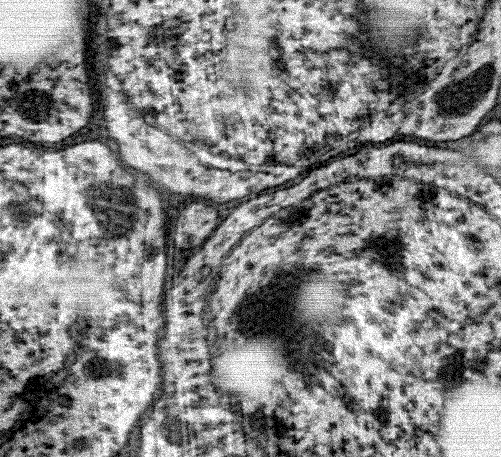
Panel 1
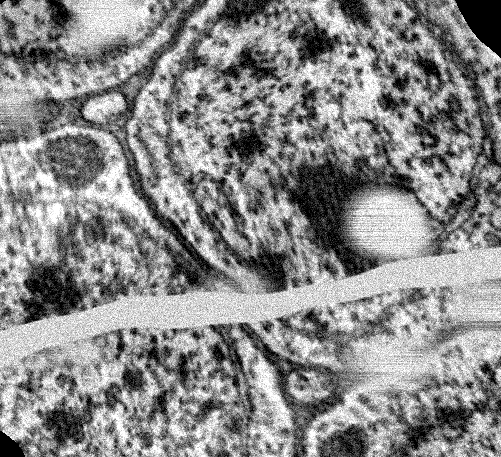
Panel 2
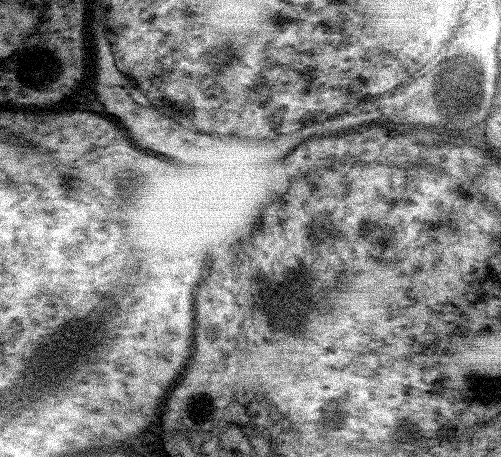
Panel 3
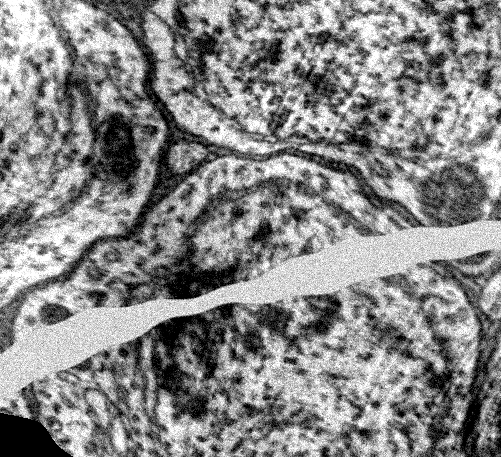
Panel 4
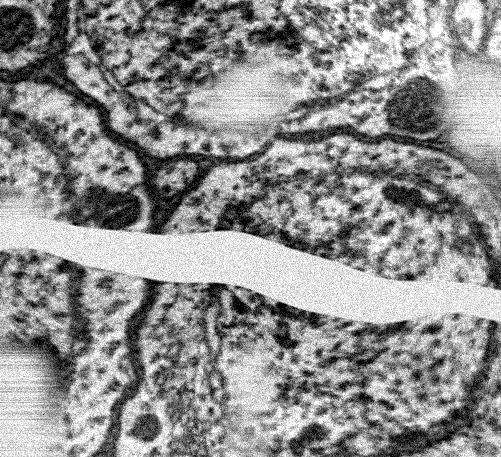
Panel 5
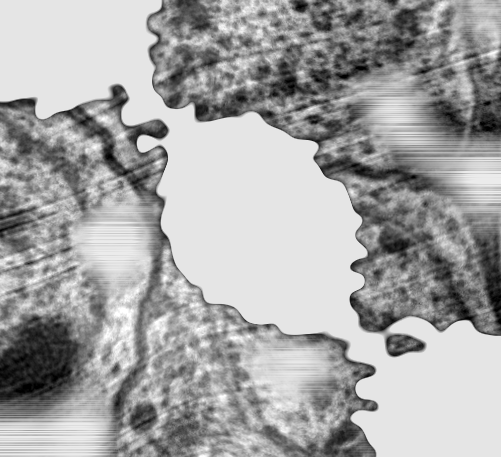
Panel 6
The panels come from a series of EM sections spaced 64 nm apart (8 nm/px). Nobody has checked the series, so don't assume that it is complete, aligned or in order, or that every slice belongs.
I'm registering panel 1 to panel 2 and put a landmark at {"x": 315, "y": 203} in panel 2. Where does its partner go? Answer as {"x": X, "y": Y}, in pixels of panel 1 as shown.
{"x": 301, "y": 281}

